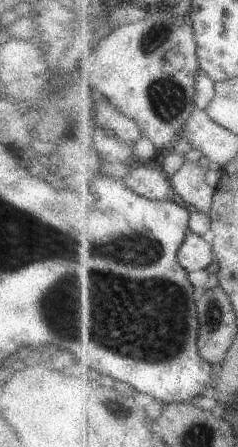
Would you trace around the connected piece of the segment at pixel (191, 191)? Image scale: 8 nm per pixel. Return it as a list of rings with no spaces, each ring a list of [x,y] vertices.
[[[186,161],[171,177],[179,200],[206,213],[213,208],[217,192],[217,188],[206,181],[208,170],[198,161]]]

